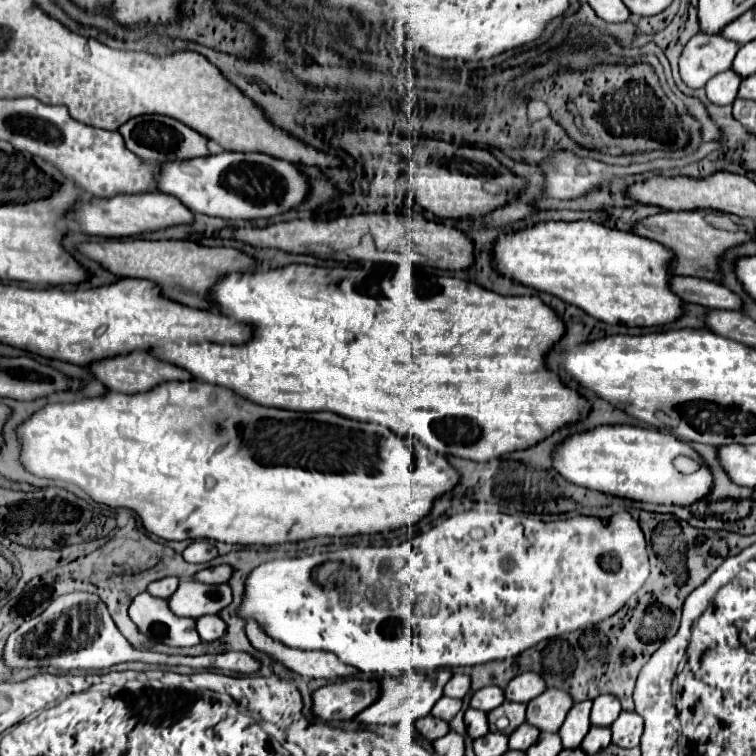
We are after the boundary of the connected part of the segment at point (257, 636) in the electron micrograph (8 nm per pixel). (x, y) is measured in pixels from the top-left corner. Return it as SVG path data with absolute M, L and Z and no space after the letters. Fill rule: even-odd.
M252 620L246 622L246 636L256 650L262 650L262 652L270 654L278 662L282 662L286 668L290 668L290 670L294 670L302 676L310 676L310 678L348 678L348 676L358 672L354 666L348 666L348 664L340 662L336 658L336 654L332 654L332 652L298 650L298 648L284 646L282 642L276 642L274 638L268 638L268 634L264 634L264 630L260 630L260 626L256 626L256 622L252 622Z

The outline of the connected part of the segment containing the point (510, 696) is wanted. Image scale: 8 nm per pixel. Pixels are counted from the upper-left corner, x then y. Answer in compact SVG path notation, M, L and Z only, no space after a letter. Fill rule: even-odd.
M522 672L516 678L512 678L510 684L506 686L506 700L528 704L532 698L540 696L544 690L546 690L546 682L544 678L540 678L540 674Z

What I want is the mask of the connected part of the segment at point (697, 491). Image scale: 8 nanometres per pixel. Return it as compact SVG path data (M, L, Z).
M600 426L560 444L554 452L554 470L578 486L638 502L690 506L708 498L714 486L710 470L702 466L694 474L680 474L674 468L676 456L690 456L702 462L702 456L674 434L638 426Z

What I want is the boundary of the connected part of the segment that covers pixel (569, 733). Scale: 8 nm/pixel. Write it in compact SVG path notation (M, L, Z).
M584 700L572 706L568 712L562 728L560 728L560 738L564 748L578 748L584 740L584 736L590 730L590 710L592 710L592 700Z

